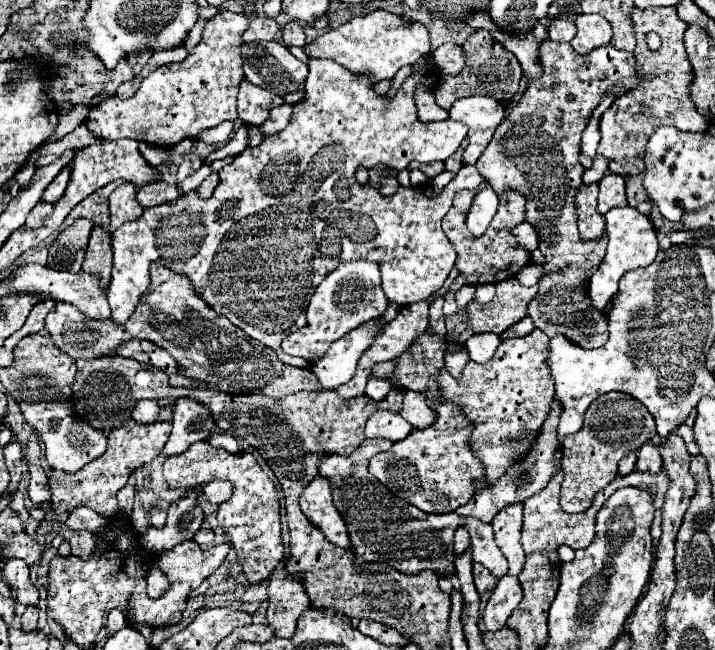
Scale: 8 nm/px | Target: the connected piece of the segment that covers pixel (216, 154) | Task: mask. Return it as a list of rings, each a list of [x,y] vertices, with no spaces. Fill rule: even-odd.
[[[244,124],[244,126],[238,128],[238,136],[234,136],[228,144],[224,144],[222,148],[216,148],[212,154],[208,154],[204,162],[210,164],[210,162],[214,162],[214,160],[218,160],[218,158],[226,158],[226,156],[230,156],[230,154],[238,154],[238,152],[242,152],[246,146],[248,146],[248,126]]]

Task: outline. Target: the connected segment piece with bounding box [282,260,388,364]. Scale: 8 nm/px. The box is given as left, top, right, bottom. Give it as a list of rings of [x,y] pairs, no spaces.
[[[354,260],[354,262],[340,264],[334,272],[330,272],[320,282],[316,292],[312,294],[308,312],[306,312],[308,326],[286,336],[282,340],[282,350],[286,354],[300,356],[310,364],[314,364],[326,354],[332,342],[336,342],[338,338],[342,338],[346,332],[360,326],[362,322],[380,318],[386,312],[386,306],[388,306],[388,300],[380,288],[378,264],[370,260]]]

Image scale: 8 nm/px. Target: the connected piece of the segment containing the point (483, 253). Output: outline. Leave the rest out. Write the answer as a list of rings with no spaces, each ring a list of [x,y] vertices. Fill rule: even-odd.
[[[514,190],[504,192],[500,196],[498,212],[496,212],[490,228],[486,230],[486,234],[482,238],[474,238],[466,230],[466,224],[464,224],[466,212],[468,212],[468,208],[472,204],[472,198],[474,198],[474,192],[460,192],[454,198],[452,208],[448,210],[448,214],[442,220],[442,230],[452,240],[452,246],[454,246],[454,250],[458,254],[456,268],[460,270],[460,274],[464,274],[468,278],[476,278],[478,282],[492,282],[492,284],[516,276],[520,272],[520,268],[530,262],[530,252],[522,250],[516,244],[516,238],[510,232],[512,226],[524,222],[524,202],[526,202],[526,198],[522,194],[518,194],[518,192],[514,192]]]

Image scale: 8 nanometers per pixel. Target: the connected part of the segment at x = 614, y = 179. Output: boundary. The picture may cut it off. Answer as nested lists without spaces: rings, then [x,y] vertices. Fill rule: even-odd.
[[[612,172],[600,180],[598,212],[606,214],[614,206],[626,206],[626,180],[624,176],[614,176]]]

